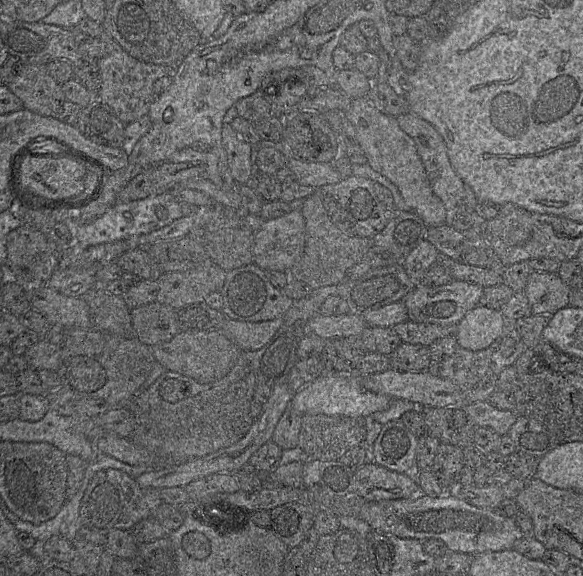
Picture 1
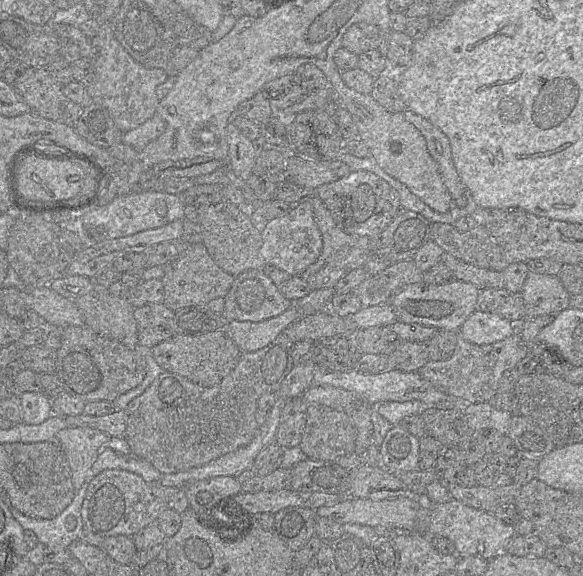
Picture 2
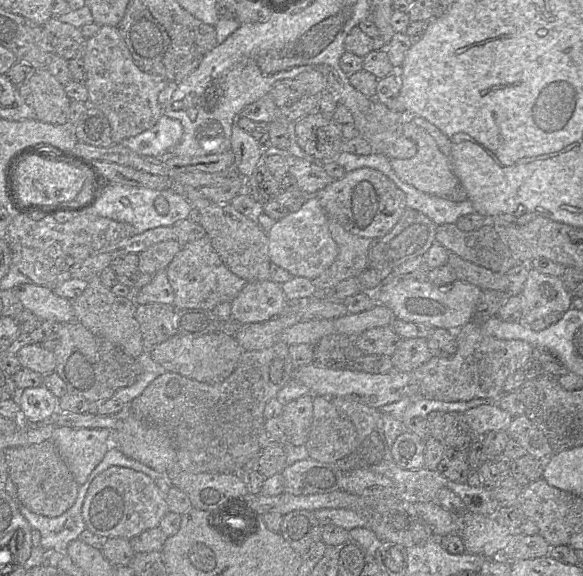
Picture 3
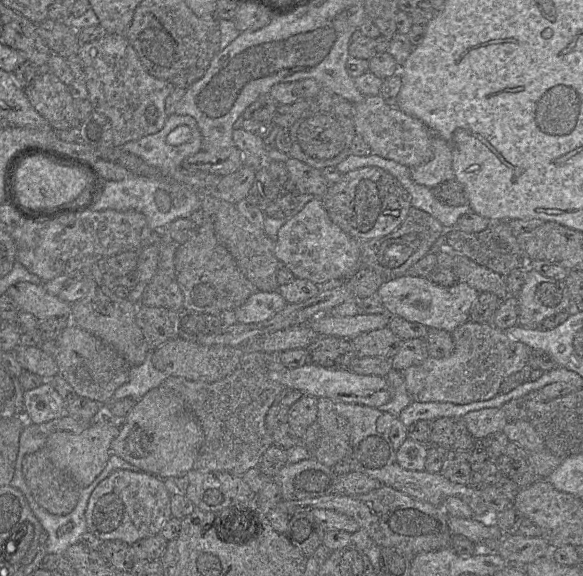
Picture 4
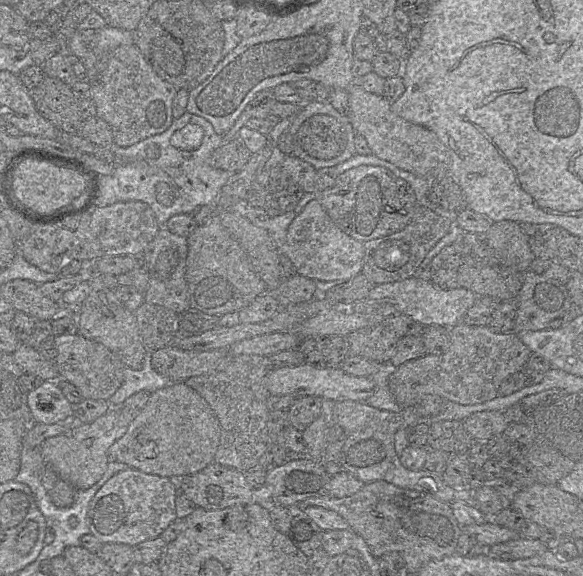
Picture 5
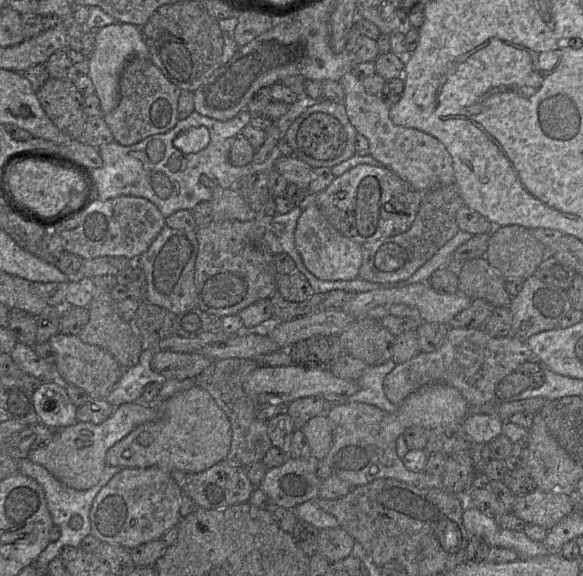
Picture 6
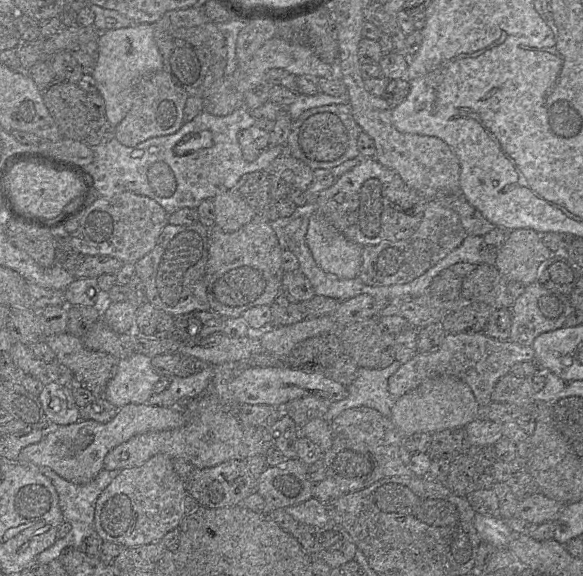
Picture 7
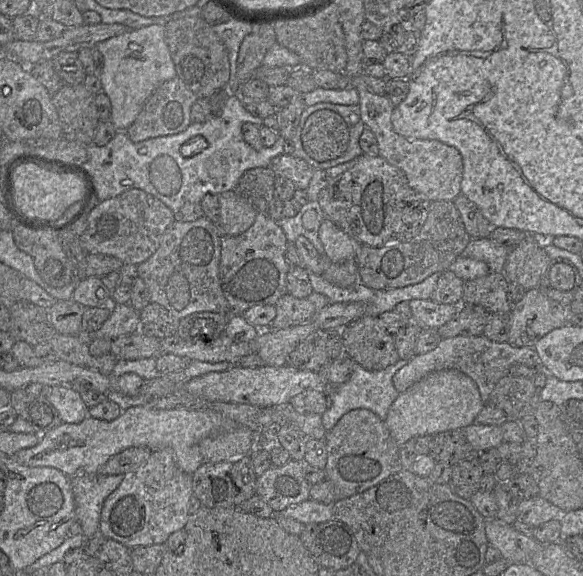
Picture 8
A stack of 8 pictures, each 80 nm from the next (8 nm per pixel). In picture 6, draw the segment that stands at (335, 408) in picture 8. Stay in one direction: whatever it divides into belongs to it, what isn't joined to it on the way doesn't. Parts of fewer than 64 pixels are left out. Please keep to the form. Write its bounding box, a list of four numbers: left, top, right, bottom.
[347,360,398,413]

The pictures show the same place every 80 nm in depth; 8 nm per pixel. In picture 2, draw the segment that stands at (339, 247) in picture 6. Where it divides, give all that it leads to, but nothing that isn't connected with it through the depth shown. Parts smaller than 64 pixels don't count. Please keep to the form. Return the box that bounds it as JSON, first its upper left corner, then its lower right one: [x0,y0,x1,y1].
[260,198,323,276]

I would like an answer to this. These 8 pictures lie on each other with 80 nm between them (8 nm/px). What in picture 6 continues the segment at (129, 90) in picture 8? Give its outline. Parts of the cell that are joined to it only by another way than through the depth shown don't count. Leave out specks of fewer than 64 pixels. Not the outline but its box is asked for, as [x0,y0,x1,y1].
[88,22,149,115]

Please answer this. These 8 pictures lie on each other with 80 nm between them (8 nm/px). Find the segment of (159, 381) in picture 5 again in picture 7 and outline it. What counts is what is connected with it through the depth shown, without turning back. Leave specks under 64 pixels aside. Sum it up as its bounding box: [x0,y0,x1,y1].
[102,353,162,408]

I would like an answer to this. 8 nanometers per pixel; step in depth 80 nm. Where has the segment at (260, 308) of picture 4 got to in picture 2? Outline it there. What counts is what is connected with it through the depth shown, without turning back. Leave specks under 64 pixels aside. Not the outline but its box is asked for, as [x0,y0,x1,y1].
[224,269,293,322]

